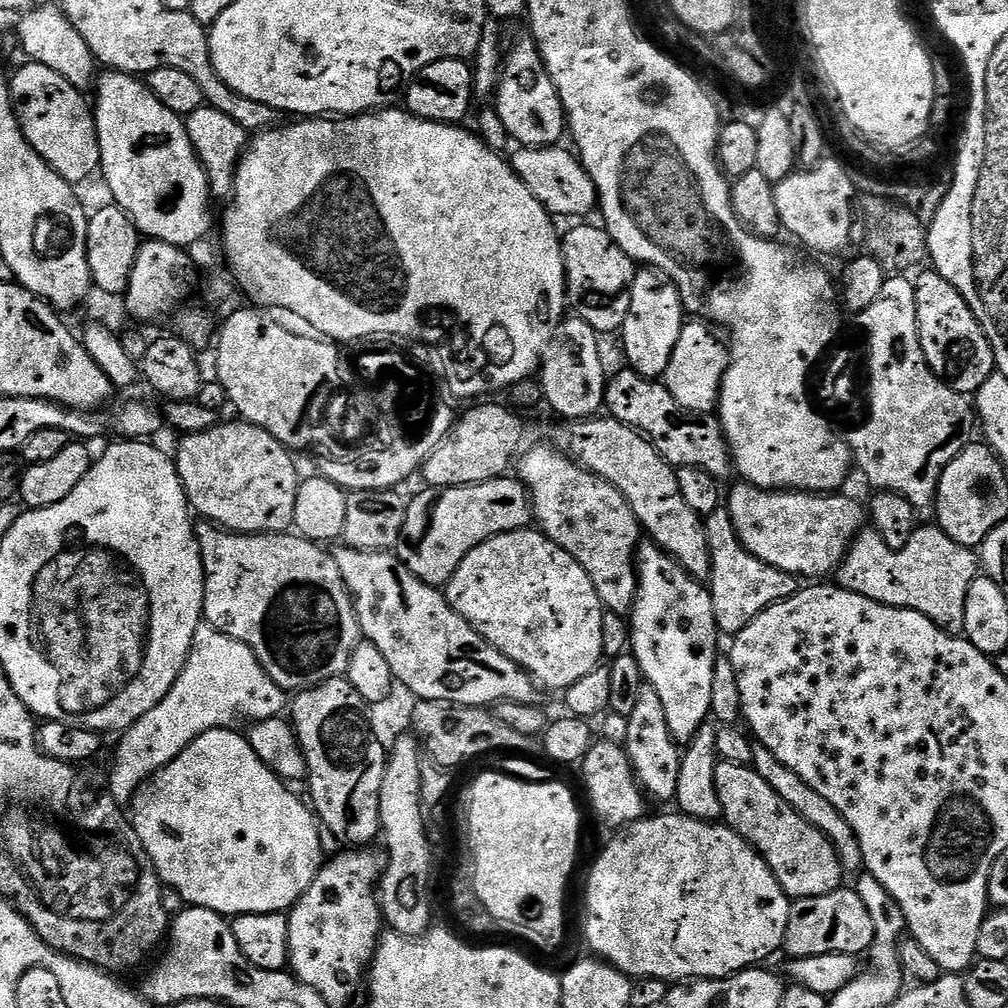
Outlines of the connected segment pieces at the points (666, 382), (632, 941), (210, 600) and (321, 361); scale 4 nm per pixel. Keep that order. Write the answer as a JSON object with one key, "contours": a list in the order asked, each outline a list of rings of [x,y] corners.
{"contours":[[[[704,322],[685,323],[682,334],[678,338],[678,346],[674,346],[674,354],[670,354],[670,366],[666,366],[662,383],[668,389],[674,402],[684,411],[698,416],[715,413],[720,399],[720,384],[724,381],[724,372],[728,369],[730,352],[712,332],[713,329]]],[[[660,816],[641,818],[635,824],[629,824],[600,852],[600,857],[592,864],[588,872],[588,889],[584,892],[584,940],[593,957],[610,964],[617,971],[636,980],[667,980],[669,982],[691,982],[693,980],[721,980],[742,972],[745,968],[754,968],[765,963],[767,956],[778,953],[784,947],[786,922],[790,918],[792,905],[790,897],[782,890],[774,878],[770,866],[760,857],[759,852],[748,841],[743,840],[733,828],[720,822],[705,822],[692,817]]],[[[201,523],[199,527],[196,528],[196,539],[200,541],[200,557],[202,558],[202,562],[204,563],[204,615],[203,619],[206,621],[207,627],[212,628],[216,632],[221,632],[223,636],[229,636],[230,638],[237,640],[238,642],[246,645],[248,649],[250,649],[253,654],[258,658],[258,662],[262,670],[271,678],[275,684],[277,684],[285,694],[299,694],[301,692],[306,692],[310,688],[316,688],[319,684],[326,684],[331,680],[339,680],[341,677],[345,675],[348,671],[348,667],[350,666],[350,658],[354,654],[354,650],[358,647],[359,644],[362,643],[362,633],[360,630],[360,624],[356,621],[356,611],[354,610],[354,606],[352,605],[352,596],[348,593],[348,587],[344,584],[344,579],[342,578],[342,574],[338,570],[338,566],[336,565],[335,559],[331,555],[328,556],[324,553],[325,549],[321,547],[321,545],[315,542],[309,542],[304,539],[303,536],[299,534],[265,534],[262,536],[245,536],[243,534],[233,534],[227,530],[219,530],[217,527],[211,526],[209,523]]],[[[236,312],[221,326],[220,337],[216,340],[215,379],[223,386],[227,403],[233,404],[247,423],[269,432],[281,444],[292,446],[296,440],[296,427],[303,422],[308,403],[312,404],[317,399],[318,390],[322,387],[336,384],[340,373],[337,345],[324,338],[299,336],[280,324],[267,324],[259,316],[261,313],[256,312]]]]}

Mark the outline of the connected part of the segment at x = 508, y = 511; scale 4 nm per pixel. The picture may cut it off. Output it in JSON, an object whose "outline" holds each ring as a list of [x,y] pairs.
{"outline":[[[501,478],[481,484],[471,484],[466,488],[424,490],[421,496],[410,500],[404,514],[400,543],[394,549],[401,565],[407,571],[413,572],[423,584],[444,586],[458,570],[462,558],[470,554],[470,550],[474,550],[480,544],[485,544],[490,538],[500,536],[504,532],[518,532],[527,529],[534,520],[532,501],[528,499],[528,491],[519,479],[508,479]]]}

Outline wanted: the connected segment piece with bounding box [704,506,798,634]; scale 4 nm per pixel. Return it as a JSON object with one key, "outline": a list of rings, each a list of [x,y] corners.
{"outline":[[[727,507],[717,508],[714,514],[710,514],[704,520],[704,532],[708,536],[708,549],[712,559],[712,574],[710,577],[710,591],[712,594],[712,605],[714,606],[714,618],[716,627],[721,633],[729,632],[735,634],[741,632],[758,614],[762,614],[770,606],[781,604],[783,600],[789,600],[798,591],[797,577],[787,576],[785,572],[779,572],[777,568],[771,568],[769,564],[762,563],[754,554],[750,554],[742,546],[738,534],[734,530],[734,522],[730,522],[730,514]]]}

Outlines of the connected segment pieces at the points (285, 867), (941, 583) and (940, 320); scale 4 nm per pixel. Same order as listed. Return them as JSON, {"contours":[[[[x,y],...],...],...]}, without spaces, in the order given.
{"contours":[[[[215,728],[202,734],[190,746],[186,746],[186,750],[182,750],[182,754],[178,754],[178,758],[171,760],[161,772],[156,773],[147,784],[143,784],[136,791],[130,805],[130,811],[132,811],[130,823],[140,840],[140,845],[144,848],[144,853],[150,858],[152,865],[156,867],[156,872],[160,875],[161,885],[168,887],[169,884],[185,900],[183,902],[185,905],[216,912],[217,915],[225,918],[244,915],[270,915],[272,913],[284,914],[299,902],[302,894],[306,894],[306,890],[310,890],[314,878],[318,878],[321,868],[326,863],[317,817],[310,811],[309,805],[305,801],[304,805],[288,788],[291,787],[281,780],[267,764],[260,761],[258,754],[254,754],[254,750],[248,745],[247,739],[241,733],[239,736],[236,730]]],[[[938,526],[917,527],[905,548],[892,548],[874,530],[861,531],[834,573],[839,587],[862,594],[891,608],[909,608],[930,618],[939,628],[963,633],[966,594],[978,575],[978,556],[971,548],[954,542]]],[[[921,271],[920,280],[915,281],[916,317],[924,361],[928,369],[953,391],[974,394],[994,375],[996,359],[992,356],[992,347],[960,293],[935,271],[927,271]]]]}

